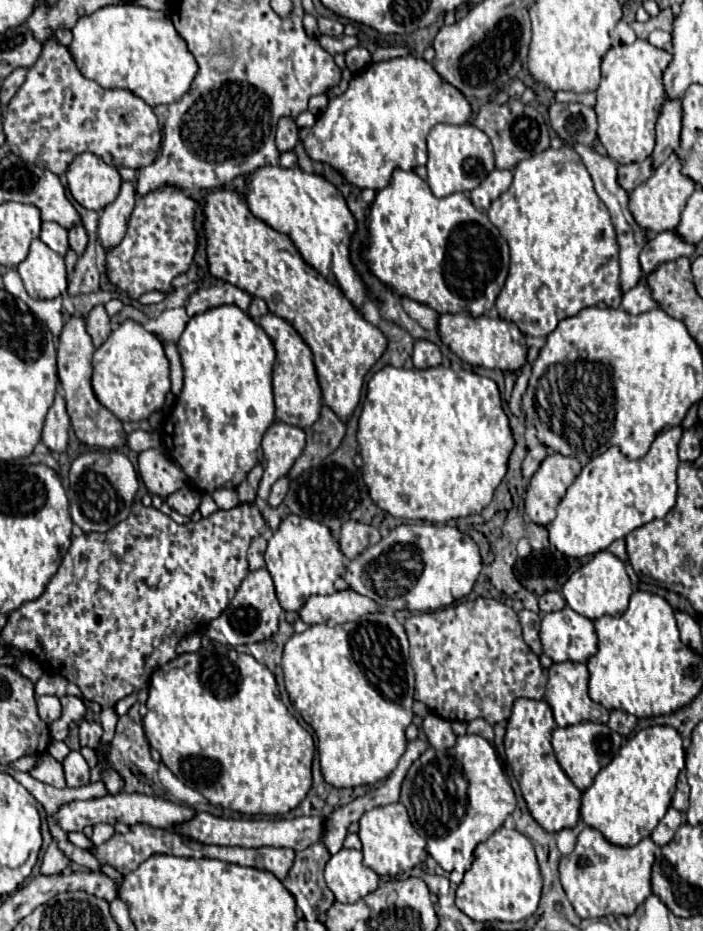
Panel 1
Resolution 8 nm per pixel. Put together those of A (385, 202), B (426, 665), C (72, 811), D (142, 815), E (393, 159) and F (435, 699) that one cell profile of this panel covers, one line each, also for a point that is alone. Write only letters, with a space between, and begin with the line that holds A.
A
B F
C D
E

